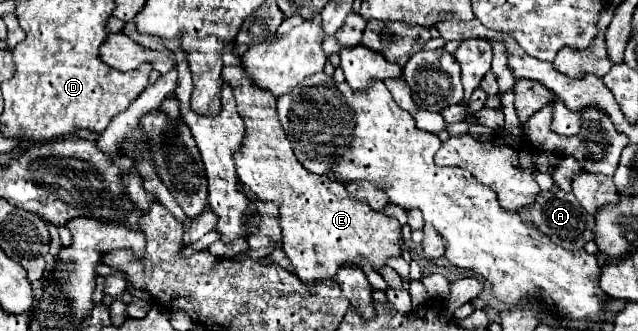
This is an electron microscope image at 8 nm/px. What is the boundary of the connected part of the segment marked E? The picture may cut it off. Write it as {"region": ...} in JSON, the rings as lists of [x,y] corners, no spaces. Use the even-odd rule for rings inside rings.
{"region":[[[228,44],[222,50],[222,60],[224,60],[224,82],[232,88],[232,94],[236,98],[238,114],[242,116],[246,124],[246,136],[244,136],[244,148],[236,156],[236,172],[238,178],[244,186],[248,186],[262,202],[274,202],[280,210],[280,226],[282,226],[282,250],[288,256],[290,264],[294,266],[296,276],[302,280],[304,286],[314,288],[318,280],[324,278],[334,278],[338,270],[344,264],[354,264],[360,266],[362,260],[370,262],[374,270],[384,268],[388,258],[402,256],[400,248],[400,222],[396,218],[386,216],[384,212],[372,210],[368,204],[354,202],[354,198],[348,196],[346,188],[342,182],[330,182],[326,176],[318,176],[308,172],[294,156],[290,142],[286,140],[284,128],[278,122],[276,116],[276,98],[270,96],[270,92],[262,92],[262,88],[250,88],[246,84],[246,76],[242,76],[242,70],[238,68],[240,56],[232,52],[234,44]]]}

